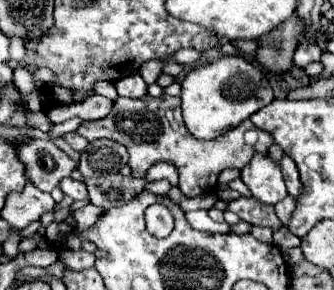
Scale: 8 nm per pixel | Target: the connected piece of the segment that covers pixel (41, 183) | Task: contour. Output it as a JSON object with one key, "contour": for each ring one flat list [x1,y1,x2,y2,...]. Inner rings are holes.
{"contour":[[30,140,28,144,20,146,18,154,26,166,26,174,36,178,36,186,42,190,58,188,60,180,78,168,78,162,46,140]]}

